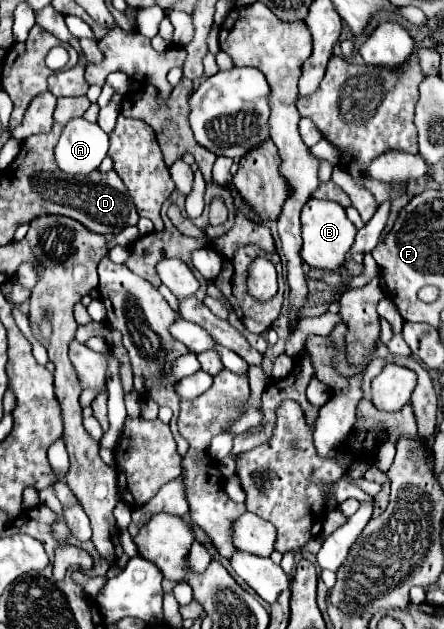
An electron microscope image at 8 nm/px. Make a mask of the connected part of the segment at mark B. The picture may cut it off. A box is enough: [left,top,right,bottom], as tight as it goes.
[301,198,357,272]

